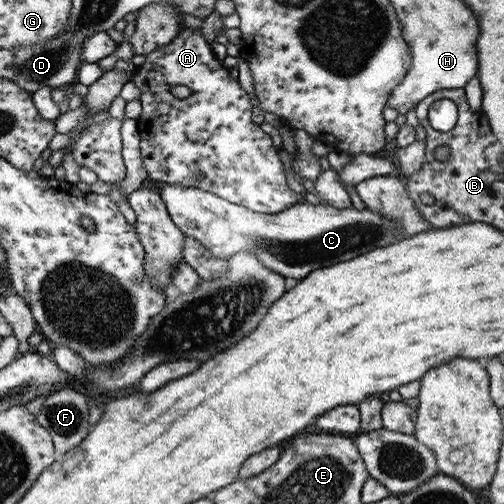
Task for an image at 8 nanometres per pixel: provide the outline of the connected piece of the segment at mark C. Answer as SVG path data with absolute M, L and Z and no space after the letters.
M177 183L157 186L157 194L173 225L185 237L194 239L211 257L227 261L235 254L250 252L265 269L297 280L316 268L351 260L403 239L398 225L365 206L362 210L352 205L339 209L323 202L319 205L299 202L281 212L258 213L216 194Z

